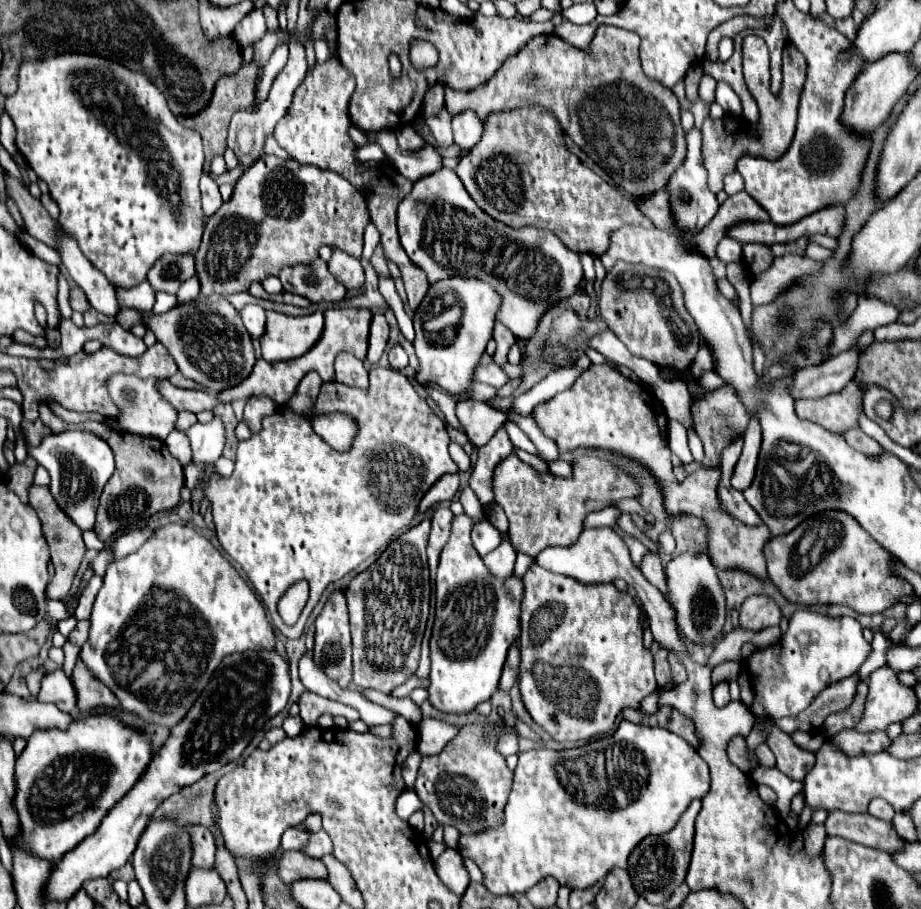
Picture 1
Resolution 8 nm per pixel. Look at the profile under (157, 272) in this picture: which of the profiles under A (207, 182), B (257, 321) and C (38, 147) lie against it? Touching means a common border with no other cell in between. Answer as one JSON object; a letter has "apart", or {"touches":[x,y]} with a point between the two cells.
{"A":"apart","B":"apart","C":{"touches":[167,253]}}

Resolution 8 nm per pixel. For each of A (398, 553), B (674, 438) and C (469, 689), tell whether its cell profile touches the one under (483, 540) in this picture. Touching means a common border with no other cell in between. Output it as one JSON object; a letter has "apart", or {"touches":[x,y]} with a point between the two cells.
{"A":"apart","B":"apart","C":{"touches":[472,540]}}

